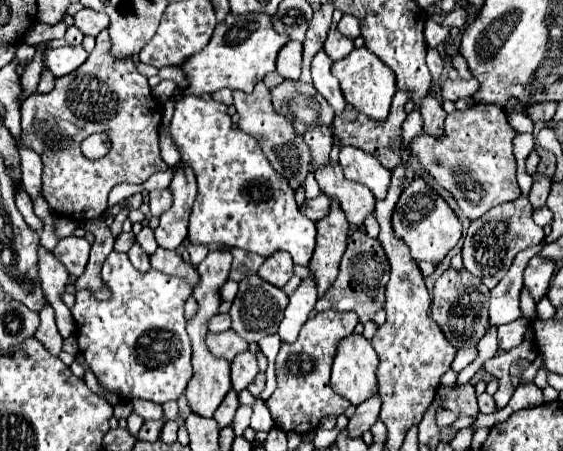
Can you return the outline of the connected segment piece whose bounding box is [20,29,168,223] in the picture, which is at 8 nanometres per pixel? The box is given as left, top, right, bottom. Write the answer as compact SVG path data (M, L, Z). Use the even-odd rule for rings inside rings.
M108 29L100 31L96 37L96 47L90 57L72 73L56 79L56 87L48 95L32 95L22 103L22 143L32 147L38 155L42 155L44 173L42 173L42 193L50 203L52 211L74 219L76 223L102 217L108 203L108 193L118 183L144 183L152 173L168 169L168 165L160 159L158 149L158 127L162 121L164 107L150 93L148 79L138 73L132 59L112 59L110 53L110 35ZM92 133L106 133L112 141L112 149L106 157L90 161L82 155L80 143Z

